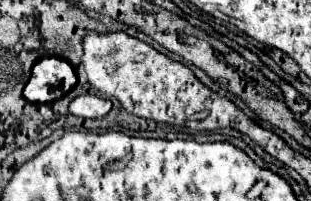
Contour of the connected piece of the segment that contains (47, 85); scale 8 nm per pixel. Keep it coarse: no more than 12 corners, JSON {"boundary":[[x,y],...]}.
{"boundary":[[42,58],[24,86],[30,102],[54,102],[76,84],[64,58]]}

